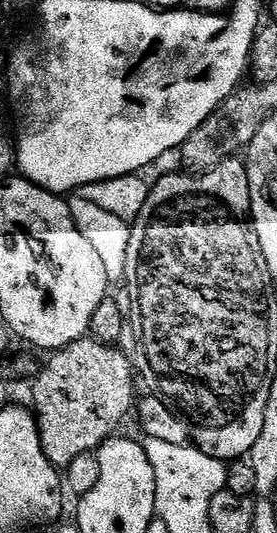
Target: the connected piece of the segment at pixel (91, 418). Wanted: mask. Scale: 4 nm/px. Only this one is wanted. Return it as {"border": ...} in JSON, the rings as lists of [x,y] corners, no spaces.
{"border":[[[87,336],[76,340],[72,344],[68,344],[63,350],[53,351],[49,355],[50,358],[39,369],[36,377],[33,379],[34,385],[34,406],[32,405],[33,413],[38,419],[38,431],[40,432],[40,444],[44,448],[44,456],[48,456],[48,460],[53,466],[65,468],[68,464],[72,464],[72,460],[76,460],[76,456],[81,454],[92,454],[97,451],[102,443],[107,442],[108,439],[115,437],[119,433],[118,425],[125,420],[126,417],[131,417],[132,411],[136,406],[136,397],[134,398],[134,382],[136,383],[136,374],[132,367],[132,362],[129,362],[124,355],[121,354],[117,345],[106,345],[98,342],[97,339]]]}

